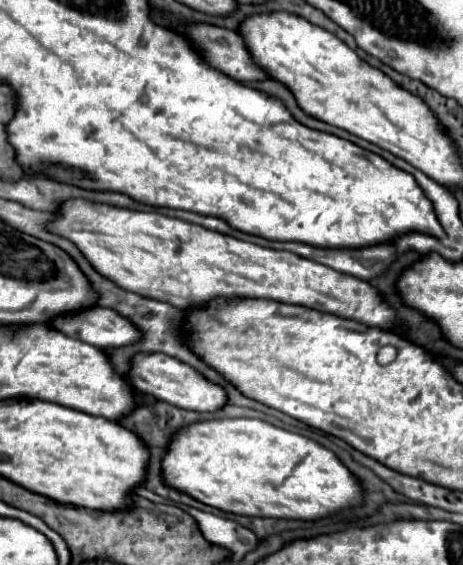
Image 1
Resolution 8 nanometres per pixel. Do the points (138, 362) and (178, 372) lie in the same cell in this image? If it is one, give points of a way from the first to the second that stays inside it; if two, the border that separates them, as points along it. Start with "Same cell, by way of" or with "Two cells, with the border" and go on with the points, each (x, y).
Same cell, by way of (158, 365)

